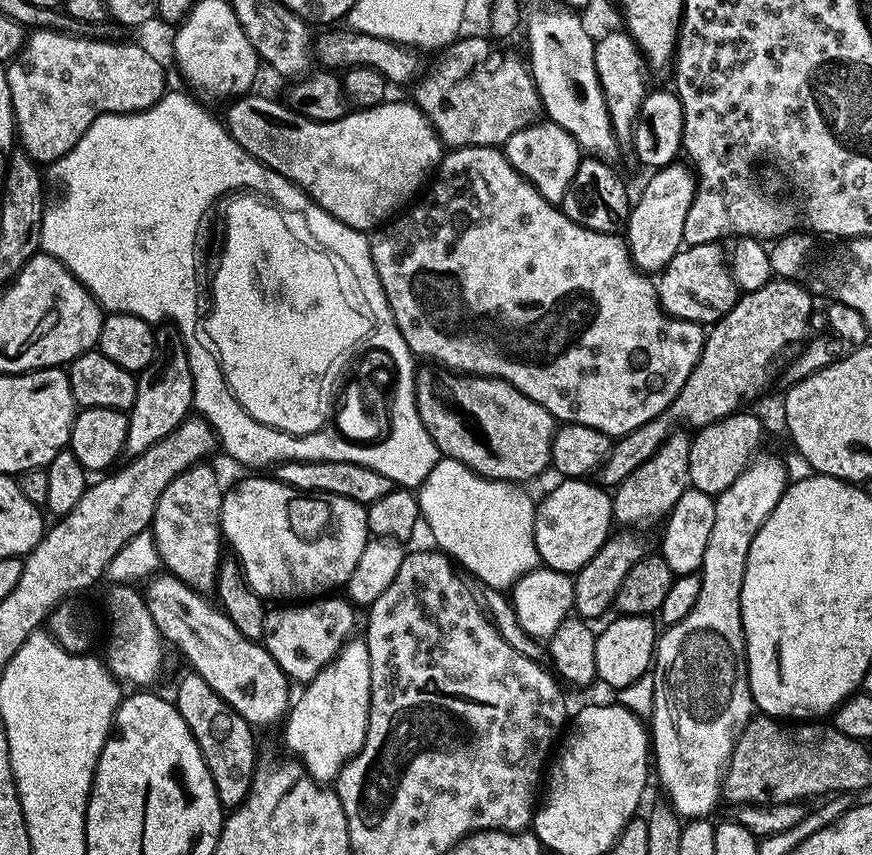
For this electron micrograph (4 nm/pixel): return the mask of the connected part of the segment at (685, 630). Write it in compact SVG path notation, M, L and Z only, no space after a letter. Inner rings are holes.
M754 455L733 484L715 497L714 528L710 531L705 557L699 568L702 590L698 590L698 602L694 602L694 610L690 610L690 614L686 614L682 622L667 625L659 633L656 642L653 706L660 712L664 711L670 723L676 724L676 733L667 736L660 728L651 729L650 752L654 757L654 776L655 779L656 776L660 779L660 784L668 795L667 803L678 817L688 822L713 815L711 812L715 810L716 803L722 800L722 785L733 763L736 742L754 716L740 613L742 578L746 574L750 542L754 542L754 534L762 530L774 506L778 506L790 480L787 466L778 457L762 455Z

